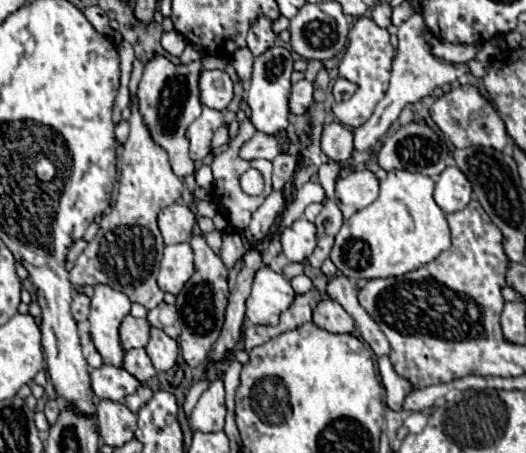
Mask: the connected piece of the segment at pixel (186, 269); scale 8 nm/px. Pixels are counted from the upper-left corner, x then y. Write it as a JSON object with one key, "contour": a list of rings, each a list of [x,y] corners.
{"contour":[[[189,243],[167,245],[161,261],[157,285],[161,291],[177,295],[193,273],[193,251]]]}

